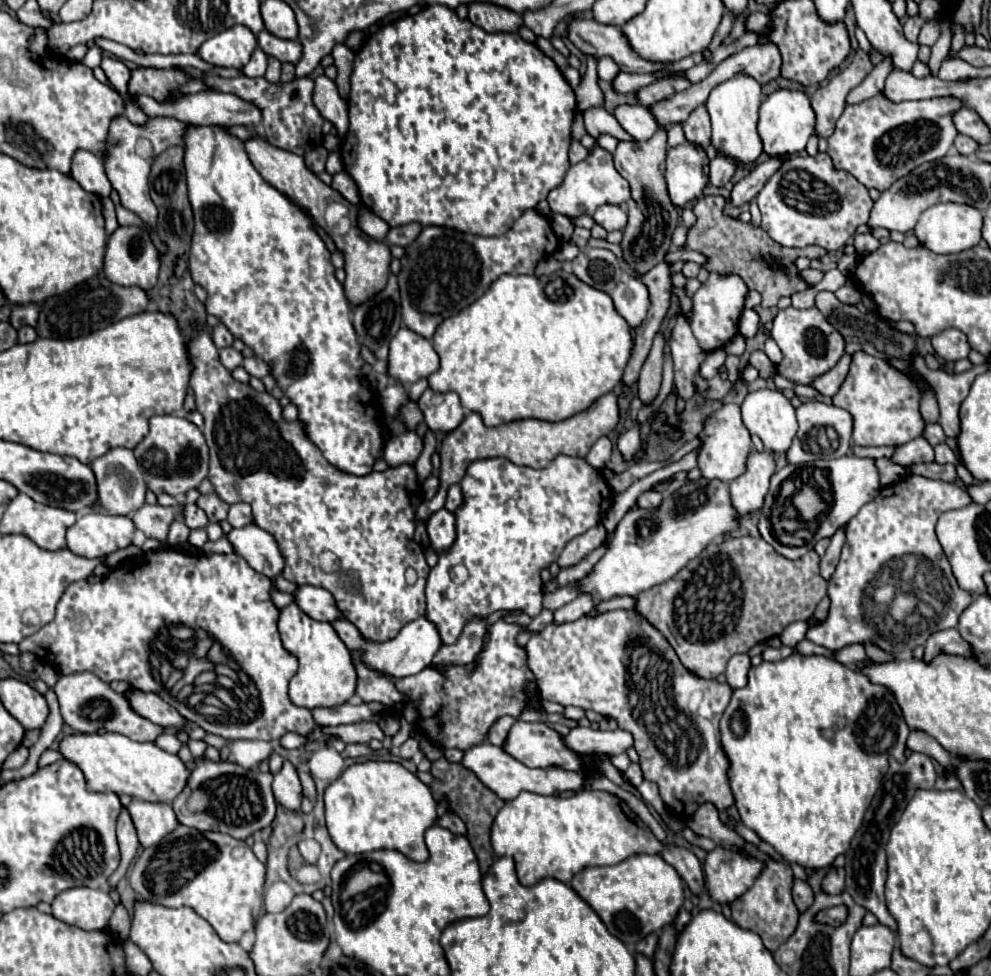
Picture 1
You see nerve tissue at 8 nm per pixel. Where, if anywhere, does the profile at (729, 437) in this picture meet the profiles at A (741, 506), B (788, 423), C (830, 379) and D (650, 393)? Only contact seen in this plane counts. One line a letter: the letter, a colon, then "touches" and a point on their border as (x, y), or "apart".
A: touches (745, 468)
B: touches (742, 423)
C: apart
D: apart

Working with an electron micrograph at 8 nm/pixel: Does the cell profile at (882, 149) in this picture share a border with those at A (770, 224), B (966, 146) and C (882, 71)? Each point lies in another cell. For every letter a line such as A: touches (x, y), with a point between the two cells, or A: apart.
A: touches (846, 171)
B: touches (953, 141)
C: touches (865, 99)

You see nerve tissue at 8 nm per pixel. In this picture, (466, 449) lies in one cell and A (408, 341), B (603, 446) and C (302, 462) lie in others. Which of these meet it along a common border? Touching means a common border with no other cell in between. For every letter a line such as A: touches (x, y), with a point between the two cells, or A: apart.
A: apart
B: touches (593, 444)
C: touches (416, 511)

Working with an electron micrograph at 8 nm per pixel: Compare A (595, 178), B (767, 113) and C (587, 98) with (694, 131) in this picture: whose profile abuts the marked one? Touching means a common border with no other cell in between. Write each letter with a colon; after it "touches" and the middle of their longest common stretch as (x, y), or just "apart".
A: apart
B: apart
C: apart

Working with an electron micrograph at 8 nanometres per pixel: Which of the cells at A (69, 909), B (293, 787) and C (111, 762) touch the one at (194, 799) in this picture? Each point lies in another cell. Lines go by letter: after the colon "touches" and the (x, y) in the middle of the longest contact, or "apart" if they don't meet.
A: apart
B: touches (272, 791)
C: touches (185, 786)

